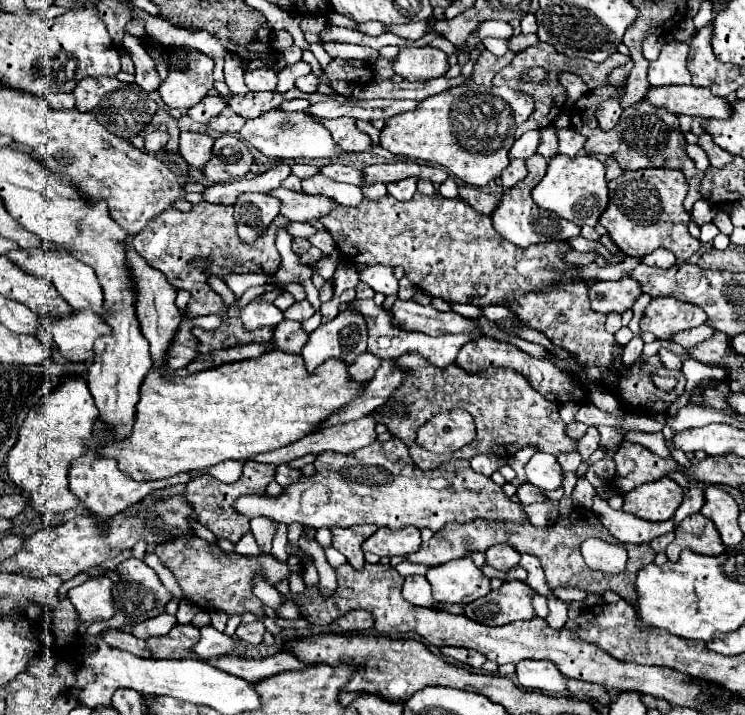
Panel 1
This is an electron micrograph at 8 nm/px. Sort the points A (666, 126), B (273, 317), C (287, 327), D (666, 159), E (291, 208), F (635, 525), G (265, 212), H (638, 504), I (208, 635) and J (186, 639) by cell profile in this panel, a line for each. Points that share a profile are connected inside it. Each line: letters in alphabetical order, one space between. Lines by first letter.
A D
B
C
E
F
G
H
I
J

